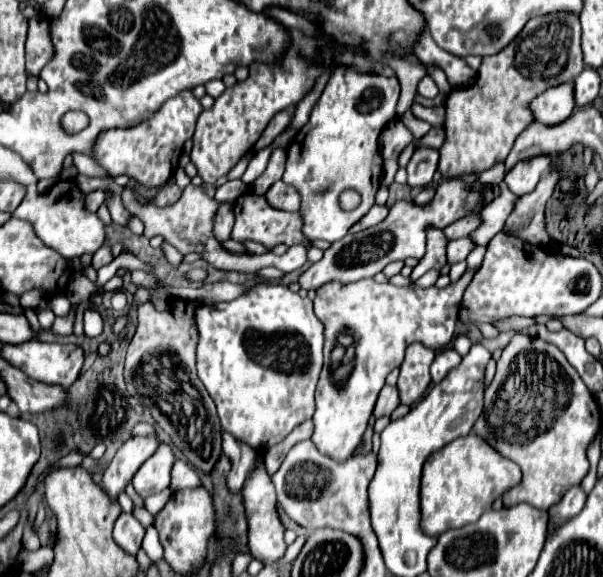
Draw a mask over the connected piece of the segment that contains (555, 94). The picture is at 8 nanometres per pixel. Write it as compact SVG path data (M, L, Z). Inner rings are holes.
M564 83L560 87L548 89L546 93L538 95L530 107L536 121L540 123L548 123L550 127L556 123L564 123L564 119L568 119L574 111L572 83Z

